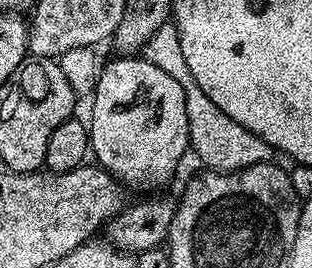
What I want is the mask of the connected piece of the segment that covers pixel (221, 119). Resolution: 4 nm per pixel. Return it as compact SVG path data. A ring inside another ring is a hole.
M173 24L161 26L145 44L144 56L156 68L168 72L176 84L184 90L184 100L188 108L188 136L190 137L190 150L200 161L205 169L210 172L229 172L232 170L243 170L249 166L255 166L261 162L269 162L272 158L270 146L260 136L248 132L232 116L220 112L208 96L204 96L204 88L196 84L196 76L192 76L192 71L188 69L188 64L184 64L184 52L180 49L180 38Z

